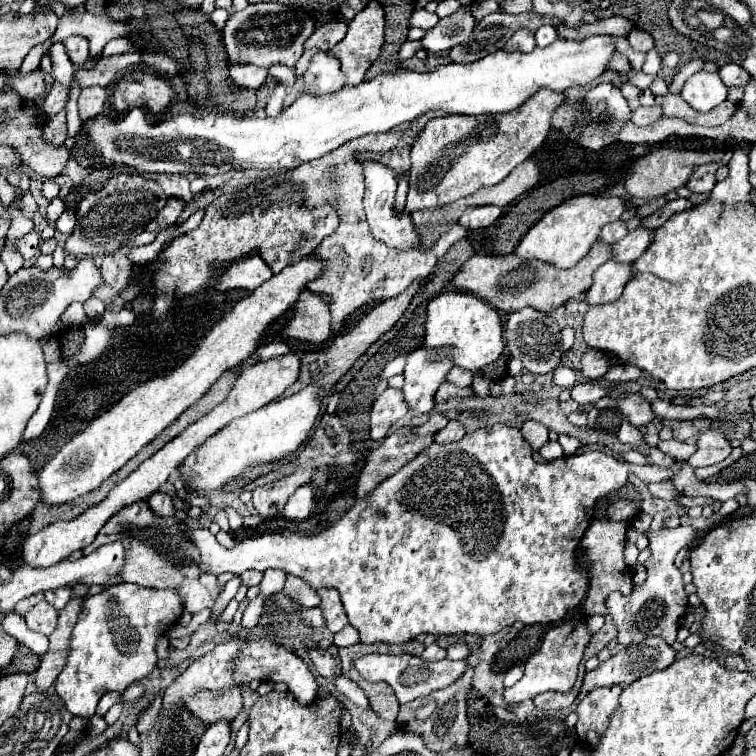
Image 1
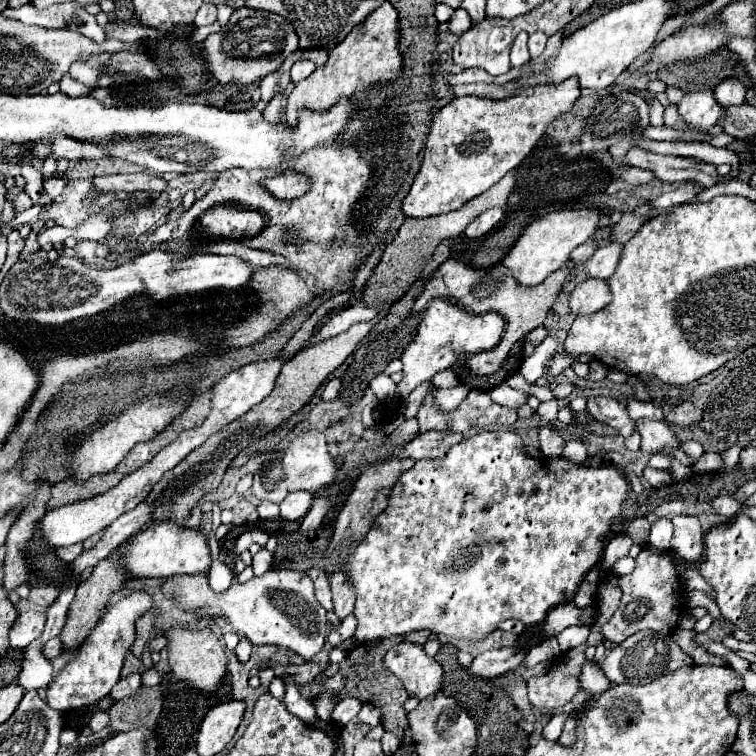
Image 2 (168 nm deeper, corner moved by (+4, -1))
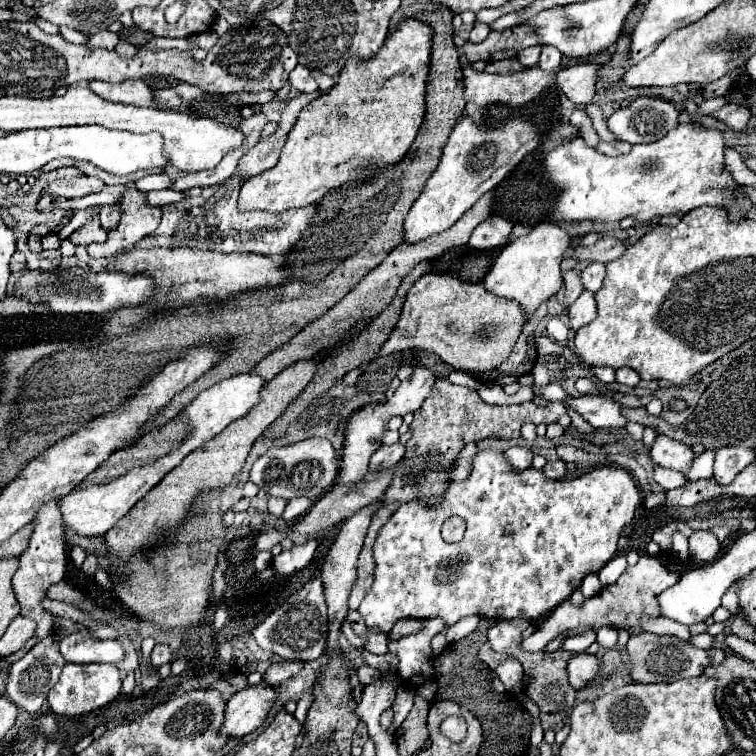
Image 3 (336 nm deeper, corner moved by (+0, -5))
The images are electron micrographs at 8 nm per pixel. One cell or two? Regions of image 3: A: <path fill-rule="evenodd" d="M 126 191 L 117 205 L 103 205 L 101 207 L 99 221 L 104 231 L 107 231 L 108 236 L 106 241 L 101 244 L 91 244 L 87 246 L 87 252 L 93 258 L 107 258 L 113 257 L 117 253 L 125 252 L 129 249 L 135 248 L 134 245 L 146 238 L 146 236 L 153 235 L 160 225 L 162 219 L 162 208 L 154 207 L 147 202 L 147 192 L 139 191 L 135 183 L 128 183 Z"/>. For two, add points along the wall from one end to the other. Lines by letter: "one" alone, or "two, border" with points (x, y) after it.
A: two, border (117, 205), (119, 210), (118, 222), (114, 228), (107, 232)

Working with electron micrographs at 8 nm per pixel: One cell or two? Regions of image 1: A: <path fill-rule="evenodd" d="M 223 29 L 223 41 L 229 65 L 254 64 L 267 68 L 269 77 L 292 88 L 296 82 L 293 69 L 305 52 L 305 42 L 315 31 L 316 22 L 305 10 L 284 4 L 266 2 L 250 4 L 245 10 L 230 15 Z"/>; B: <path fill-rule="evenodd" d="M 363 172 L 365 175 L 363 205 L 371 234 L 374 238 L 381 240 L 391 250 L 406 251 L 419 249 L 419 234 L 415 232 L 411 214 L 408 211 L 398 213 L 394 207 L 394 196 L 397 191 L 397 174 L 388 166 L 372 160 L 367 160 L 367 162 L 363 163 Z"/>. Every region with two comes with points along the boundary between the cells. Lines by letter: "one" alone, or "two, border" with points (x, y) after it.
A: two, border (292, 68), (288, 65), (274, 63), (267, 69)
B: one

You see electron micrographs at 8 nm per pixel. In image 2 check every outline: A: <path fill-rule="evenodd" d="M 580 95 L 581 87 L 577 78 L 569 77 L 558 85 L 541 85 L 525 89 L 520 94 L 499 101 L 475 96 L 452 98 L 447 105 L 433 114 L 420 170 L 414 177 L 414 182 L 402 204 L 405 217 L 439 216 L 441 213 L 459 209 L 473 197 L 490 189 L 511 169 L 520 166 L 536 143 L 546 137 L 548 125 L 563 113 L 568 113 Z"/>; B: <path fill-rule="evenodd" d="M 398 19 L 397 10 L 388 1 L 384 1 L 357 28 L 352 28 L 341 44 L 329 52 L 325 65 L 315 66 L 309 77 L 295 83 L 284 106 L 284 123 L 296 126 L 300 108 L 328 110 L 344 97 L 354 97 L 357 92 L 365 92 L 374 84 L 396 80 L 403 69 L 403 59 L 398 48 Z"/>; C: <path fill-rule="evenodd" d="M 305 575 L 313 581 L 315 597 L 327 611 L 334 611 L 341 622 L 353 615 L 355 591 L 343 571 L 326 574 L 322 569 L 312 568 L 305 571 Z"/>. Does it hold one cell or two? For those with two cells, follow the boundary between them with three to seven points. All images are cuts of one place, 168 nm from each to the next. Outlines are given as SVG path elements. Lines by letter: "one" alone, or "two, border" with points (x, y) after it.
A: one
B: one
C: two, border (329, 574), (328, 584), (333, 610)

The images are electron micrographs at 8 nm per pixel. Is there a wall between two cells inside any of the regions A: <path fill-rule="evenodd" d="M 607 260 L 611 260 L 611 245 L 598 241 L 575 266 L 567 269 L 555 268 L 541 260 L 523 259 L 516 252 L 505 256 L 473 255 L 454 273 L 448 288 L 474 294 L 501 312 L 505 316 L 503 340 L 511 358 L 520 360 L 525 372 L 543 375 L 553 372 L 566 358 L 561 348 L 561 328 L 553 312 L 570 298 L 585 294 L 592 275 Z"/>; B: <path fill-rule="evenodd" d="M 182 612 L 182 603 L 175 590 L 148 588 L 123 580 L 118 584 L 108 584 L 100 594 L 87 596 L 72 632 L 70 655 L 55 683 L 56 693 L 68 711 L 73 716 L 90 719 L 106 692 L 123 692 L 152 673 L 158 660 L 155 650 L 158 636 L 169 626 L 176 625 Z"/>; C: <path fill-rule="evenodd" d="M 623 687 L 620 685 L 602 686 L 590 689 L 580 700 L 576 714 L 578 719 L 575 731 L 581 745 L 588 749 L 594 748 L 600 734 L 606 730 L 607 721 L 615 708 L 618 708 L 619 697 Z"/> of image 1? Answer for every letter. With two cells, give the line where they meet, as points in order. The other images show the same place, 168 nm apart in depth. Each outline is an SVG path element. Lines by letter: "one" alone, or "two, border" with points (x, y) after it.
A: two, border (551, 315), (527, 306), (511, 311), (505, 316)
B: one
C: one

